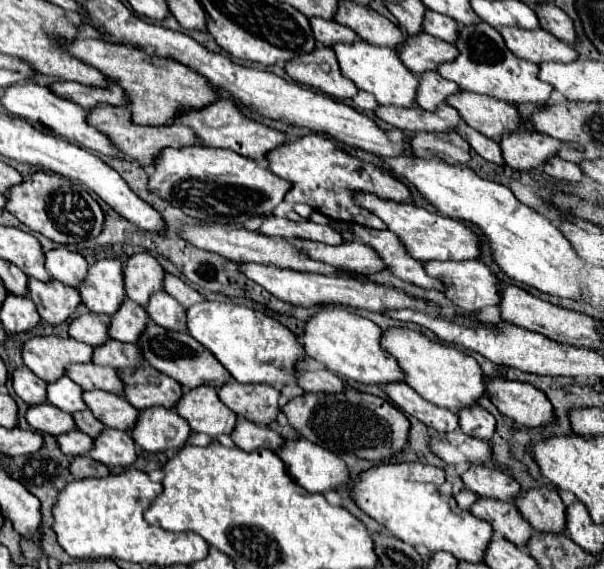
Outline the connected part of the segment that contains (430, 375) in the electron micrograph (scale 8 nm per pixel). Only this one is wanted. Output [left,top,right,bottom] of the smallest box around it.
[381,327,485,411]

